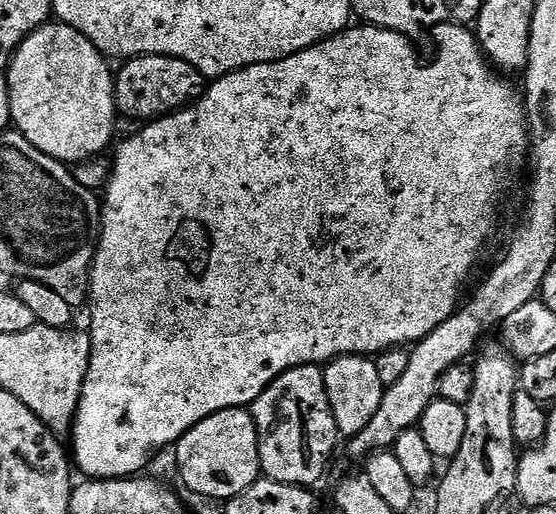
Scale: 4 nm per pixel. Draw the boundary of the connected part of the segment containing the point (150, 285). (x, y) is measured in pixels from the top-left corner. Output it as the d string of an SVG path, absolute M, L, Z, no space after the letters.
M358 24L353 28L347 28L341 34L332 38L323 38L315 46L307 50L296 52L287 58L281 58L275 62L261 62L255 66L245 66L243 70L233 70L230 74L223 74L221 78L215 78L207 85L201 98L193 104L175 110L165 116L153 119L135 138L126 138L122 143L117 143L118 151L114 154L114 171L110 174L110 183L106 186L106 198L102 202L102 235L98 237L98 250L94 254L94 266L90 270L90 292L88 295L88 307L90 306L90 367L84 380L84 388L78 405L78 415L74 417L72 435L74 434L74 450L72 446L72 458L83 470L85 477L90 480L105 480L108 478L129 478L143 473L142 470L150 462L150 457L157 450L165 446L173 447L190 431L200 420L212 416L221 410L236 410L246 408L253 404L284 372L288 372L297 366L316 366L334 361L340 354L365 354L377 356L383 350L391 348L406 348L415 342L419 342L428 332L432 332L448 320L460 305L463 297L462 285L470 278L486 241L490 238L490 225L494 222L494 213L498 210L498 201L506 190L514 170L522 165L527 165L528 151L531 149L530 132L526 120L526 108L523 95L510 82L505 82L501 73L495 72L488 65L487 59L482 53L482 47L478 45L477 37L470 34L465 25L451 24L448 26L433 27L434 34L434 59L431 62L418 62L418 54L414 51L411 39L404 34L398 34L394 30L383 30L381 26Z

